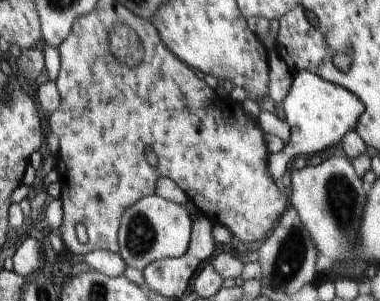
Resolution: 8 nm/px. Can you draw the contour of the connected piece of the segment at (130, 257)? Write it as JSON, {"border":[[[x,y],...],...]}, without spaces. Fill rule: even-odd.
{"border":[[[158,196],[139,199],[122,214],[117,235],[118,254],[127,267],[143,270],[150,263],[166,258],[177,258],[186,253],[191,240],[193,220],[186,208]]]}

